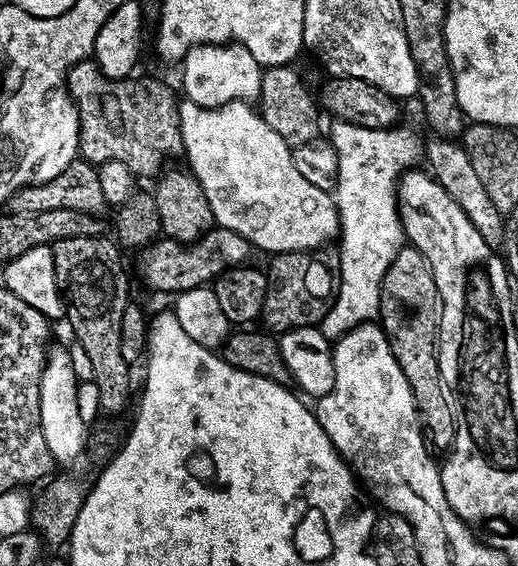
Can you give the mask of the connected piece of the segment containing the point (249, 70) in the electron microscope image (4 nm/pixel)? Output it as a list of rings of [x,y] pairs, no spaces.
[[[211,43],[190,49],[184,54],[182,66],[179,68],[180,79],[184,82],[187,102],[196,103],[200,107],[221,107],[227,103],[248,103],[260,98],[262,85],[262,68],[258,61],[254,61],[254,53],[240,43]]]

